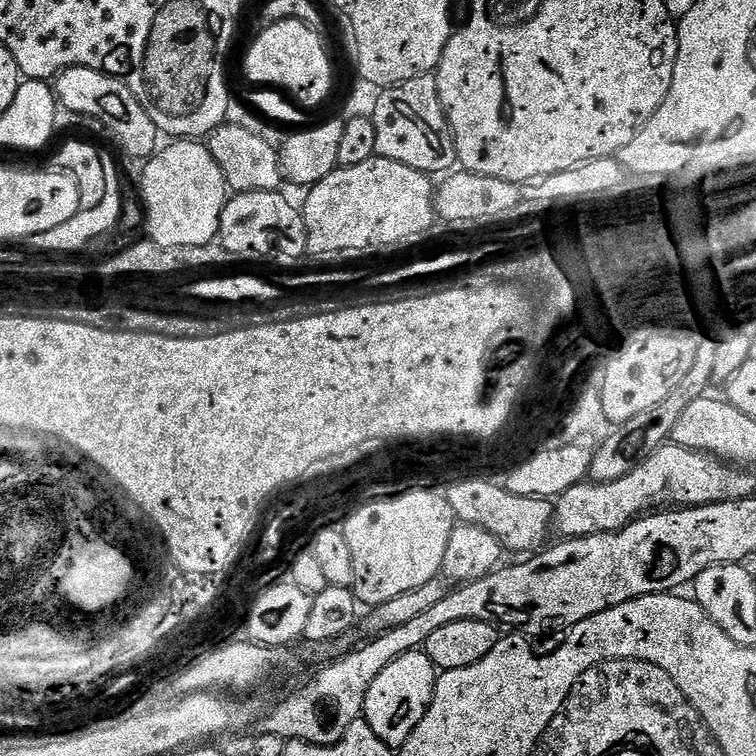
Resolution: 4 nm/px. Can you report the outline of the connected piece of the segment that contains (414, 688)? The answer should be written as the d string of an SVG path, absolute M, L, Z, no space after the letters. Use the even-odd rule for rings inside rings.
M413 650L402 654L382 674L374 678L370 686L370 694L366 694L366 706L363 719L386 742L386 746L393 750L400 749L414 734L418 722L426 714L436 689L438 669L432 665L428 655L423 650Z

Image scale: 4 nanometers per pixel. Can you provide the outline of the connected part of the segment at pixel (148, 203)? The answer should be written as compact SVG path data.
M180 138L169 148L161 147L147 161L144 168L144 181L140 188L144 191L144 208L148 211L147 239L158 246L206 246L213 243L220 235L220 219L224 201L230 195L230 189L224 183L224 175L207 143L196 138Z

